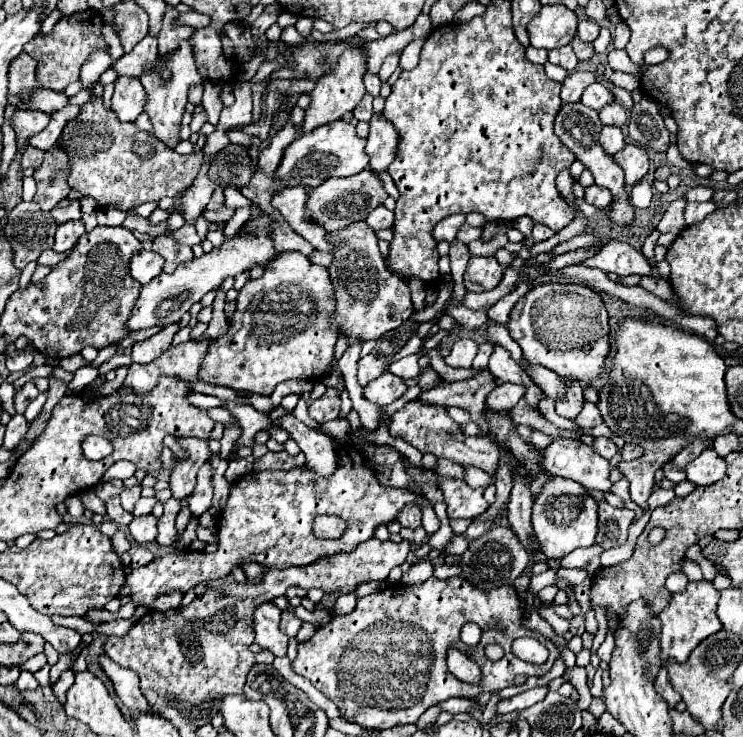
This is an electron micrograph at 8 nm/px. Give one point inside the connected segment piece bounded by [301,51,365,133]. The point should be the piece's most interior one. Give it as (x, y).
(334, 95)

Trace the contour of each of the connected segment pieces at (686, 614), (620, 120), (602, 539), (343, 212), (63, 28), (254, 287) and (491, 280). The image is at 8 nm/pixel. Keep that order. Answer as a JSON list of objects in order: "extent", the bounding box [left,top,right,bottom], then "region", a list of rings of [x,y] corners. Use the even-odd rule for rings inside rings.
[{"extent":[655,581,723,707],"region":[[[699,581],[699,583],[689,583],[685,593],[675,593],[669,601],[669,605],[659,613],[659,619],[663,623],[661,627],[661,639],[659,639],[659,659],[661,659],[661,671],[657,673],[655,679],[655,689],[657,693],[669,703],[669,707],[675,707],[675,703],[681,699],[681,695],[677,695],[677,691],[673,689],[671,681],[667,679],[667,663],[669,659],[687,659],[691,655],[691,651],[709,635],[717,633],[723,629],[719,617],[717,617],[717,599],[719,599],[719,591],[713,587],[713,583],[709,581]]]},{"extent":[599,103,627,127],"region":[[[611,103],[609,107],[603,107],[603,111],[599,111],[599,119],[603,125],[615,125],[615,127],[627,125],[627,113],[619,103]]]},{"extent":[595,501,635,549],"region":[[[599,501],[599,533],[595,543],[603,549],[619,547],[627,541],[627,529],[635,517],[635,511],[611,507],[607,501]]]},{"extent":[309,169,389,231],"region":[[[365,169],[353,177],[327,179],[321,187],[311,189],[309,215],[313,215],[313,219],[317,219],[317,223],[325,223],[325,227],[329,227],[329,231],[337,231],[337,229],[343,229],[351,223],[363,221],[367,217],[367,211],[373,211],[379,205],[383,205],[383,201],[387,197],[389,195],[383,189],[383,181],[379,179],[379,173]]]},{"extent":[25,9,107,91],"region":[[[87,9],[63,17],[49,35],[37,35],[33,43],[25,45],[25,51],[37,59],[37,87],[47,87],[53,91],[63,91],[69,83],[79,79],[81,65],[87,55],[97,49],[107,49],[107,43],[101,35],[101,17],[99,11]]]},{"extent":[201,253,337,395],"region":[[[281,253],[273,267],[265,267],[263,277],[249,279],[239,291],[231,327],[227,335],[209,345],[201,379],[261,395],[271,395],[281,381],[289,379],[321,381],[335,357],[337,325],[331,323],[333,311],[329,269],[311,263],[303,253]]]},{"extent":[463,257,505,293],"region":[[[471,257],[465,269],[463,285],[473,293],[489,291],[499,285],[499,281],[503,279],[503,271],[505,267],[501,267],[495,257]]]}]

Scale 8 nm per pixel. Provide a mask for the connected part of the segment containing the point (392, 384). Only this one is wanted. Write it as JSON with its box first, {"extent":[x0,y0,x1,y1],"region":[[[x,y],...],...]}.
{"extent":[363,371,407,407],"region":[[[385,371],[381,377],[373,379],[371,383],[365,385],[363,389],[363,395],[371,401],[371,403],[377,403],[381,407],[397,401],[403,393],[407,391],[407,385],[401,377]]]}

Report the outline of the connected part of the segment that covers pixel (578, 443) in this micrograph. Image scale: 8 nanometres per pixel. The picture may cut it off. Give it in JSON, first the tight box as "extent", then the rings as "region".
{"extent":[543,437,609,491],"region":[[[551,437],[543,455],[543,467],[547,473],[573,479],[587,489],[609,491],[609,461],[597,455],[581,439]]]}

